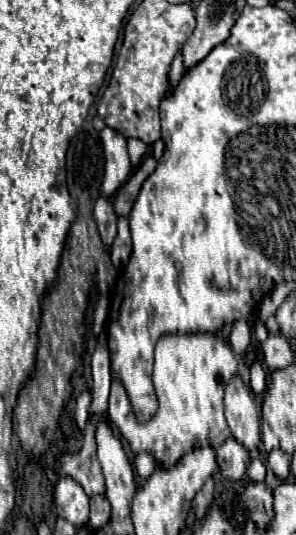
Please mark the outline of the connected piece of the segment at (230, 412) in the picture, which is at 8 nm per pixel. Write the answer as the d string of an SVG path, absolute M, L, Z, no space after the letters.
M235 377L225 389L225 417L231 435L247 449L255 449L261 443L259 411L251 399L249 387Z

